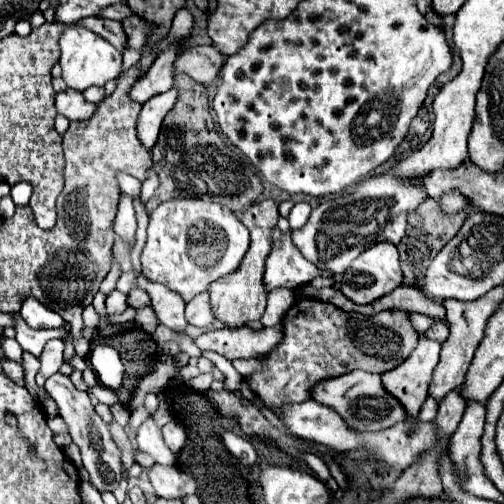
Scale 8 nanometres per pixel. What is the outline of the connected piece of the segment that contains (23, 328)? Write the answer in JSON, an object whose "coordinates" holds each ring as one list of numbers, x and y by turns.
{"coordinates":[[19,312,11,314,11,318,13,318,13,328,15,328,15,340,21,344,25,352,31,352,33,356,39,356,43,352,43,346,47,344,47,340,65,338,69,332,67,322,63,324,63,328,55,328,55,330,33,330,21,320]]}

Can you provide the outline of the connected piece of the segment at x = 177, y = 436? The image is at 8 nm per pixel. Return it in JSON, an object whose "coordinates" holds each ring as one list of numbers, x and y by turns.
{"coordinates":[[171,420,169,424,163,426,163,438,165,438,167,446,169,446,173,452,179,452,179,450,183,448,183,444,185,444,187,434,185,434,185,430,183,430,181,424,177,424,175,420]]}

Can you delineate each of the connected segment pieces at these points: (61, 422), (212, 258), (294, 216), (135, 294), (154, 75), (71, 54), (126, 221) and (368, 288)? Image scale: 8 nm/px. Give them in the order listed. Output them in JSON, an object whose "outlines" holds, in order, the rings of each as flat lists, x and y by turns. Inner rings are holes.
{"outlines":[[[53,374,47,382,45,382,45,390,49,392,49,396,57,402,59,406,59,416,47,420,49,428,55,434,67,434,67,426,69,426,69,434,73,438,73,442,81,448,81,458,83,458,83,468,89,472,91,476,91,484,103,492,103,490,115,490,117,484,121,482,121,452,117,448,117,444,113,442,107,424,95,414,95,408,89,400,87,392,81,392,73,386,73,382,69,380,69,376,63,374]],[[177,198,159,204,149,216,141,266,149,280,165,284,189,302,199,292,205,292,213,280,237,270,247,248,249,232,229,208,197,198]],[[299,202,299,204,295,204,293,206,293,210,291,210,291,214,289,214,289,226,291,226,291,230,297,230,297,228,303,228,303,224,307,222,307,218,309,218,309,214,311,214,311,206,309,204,305,204,305,202]],[[133,288,133,290,127,294,127,302,129,302,133,308,143,308,143,306,149,306,149,304,151,304,149,296,147,296,145,290,141,290,141,288]],[[177,42,169,44,159,56,157,60,153,62,153,66,141,76,141,80,137,80,131,90,129,90,129,98,139,102,139,104,145,104,149,98,161,94,161,92,167,92,169,88,173,88,173,72,171,72,171,64,177,56,177,48,175,48]],[[65,24,65,30,59,38,59,46,61,46,59,66,63,70,63,80,73,90,83,92,93,84,103,86,107,80,117,78,121,72,121,52,101,36,95,36,95,32,91,32,89,28,83,28,81,24]],[[121,194,119,206,117,206,117,216,113,224,115,234,119,234,125,242,133,244,135,242,135,230,137,230,137,220,135,220,135,210,131,204,131,198,127,194]],[[379,242,375,246,371,246,367,252,361,252,357,256,357,260,347,268,347,272,343,272,343,280,341,280,341,292,355,304,371,304,373,300,393,292,397,286,401,286,403,274,399,268,399,254,397,248,391,242]]]}

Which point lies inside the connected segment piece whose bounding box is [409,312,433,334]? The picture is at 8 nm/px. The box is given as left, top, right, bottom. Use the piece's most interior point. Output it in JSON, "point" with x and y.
{"point":[420,323]}

